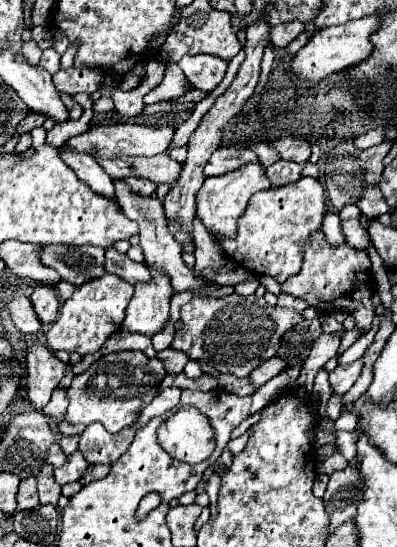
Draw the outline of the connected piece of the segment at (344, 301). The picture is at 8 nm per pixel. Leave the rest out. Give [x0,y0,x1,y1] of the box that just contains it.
[281,229,375,333]

